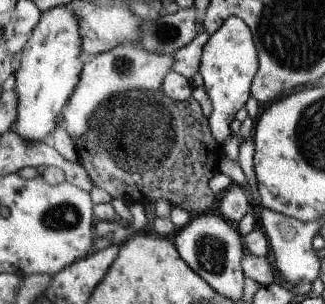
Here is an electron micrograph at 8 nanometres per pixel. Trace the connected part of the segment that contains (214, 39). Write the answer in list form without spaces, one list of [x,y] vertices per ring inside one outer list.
[[[228,16],[216,32],[209,35],[202,48],[198,73],[202,77],[204,91],[211,104],[211,113],[207,118],[209,132],[218,145],[221,145],[232,133],[229,124],[235,113],[240,110],[250,97],[250,84],[258,69],[256,50],[252,44],[250,30],[242,20]]]

